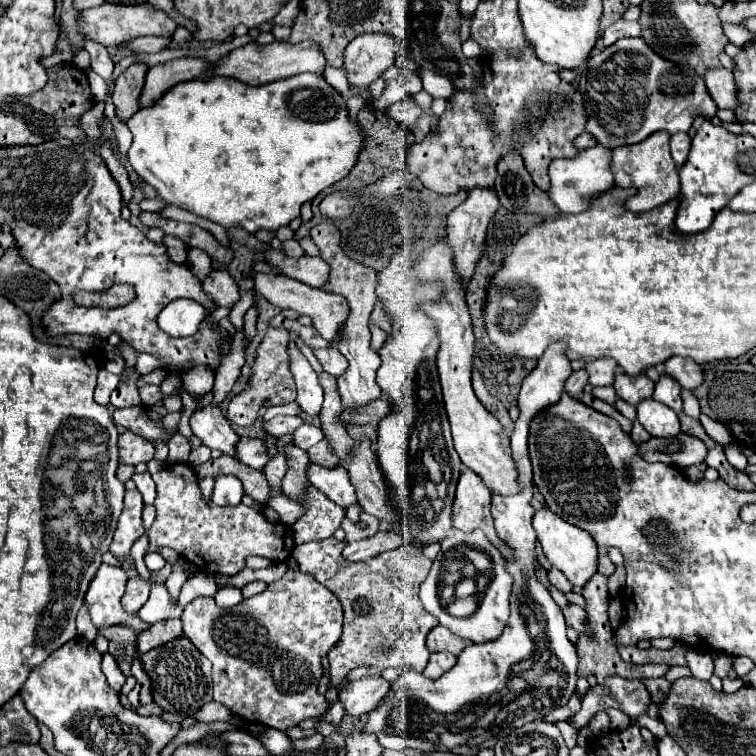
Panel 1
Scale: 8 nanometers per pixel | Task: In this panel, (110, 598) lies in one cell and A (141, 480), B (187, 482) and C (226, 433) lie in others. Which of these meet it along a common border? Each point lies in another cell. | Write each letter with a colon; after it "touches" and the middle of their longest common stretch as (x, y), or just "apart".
A: apart
B: apart
C: apart

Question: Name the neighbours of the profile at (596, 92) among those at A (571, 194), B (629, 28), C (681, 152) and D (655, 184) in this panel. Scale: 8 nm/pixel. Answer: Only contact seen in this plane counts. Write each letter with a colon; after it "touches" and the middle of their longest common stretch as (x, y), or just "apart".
A: touches (605, 146)
B: touches (621, 38)
C: touches (678, 132)
D: touches (643, 139)

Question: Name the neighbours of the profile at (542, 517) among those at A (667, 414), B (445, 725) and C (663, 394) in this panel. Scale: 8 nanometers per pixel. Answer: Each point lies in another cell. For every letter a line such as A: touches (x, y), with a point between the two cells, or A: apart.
A: apart
B: touches (533, 526)
C: apart

